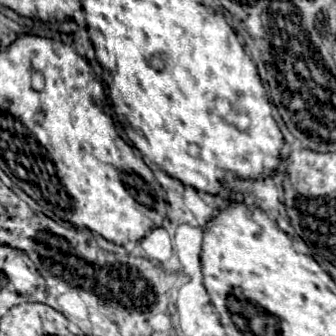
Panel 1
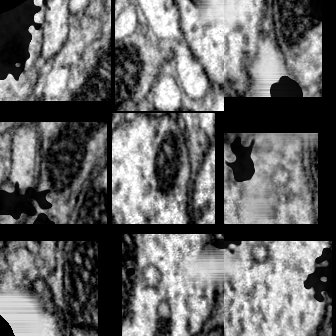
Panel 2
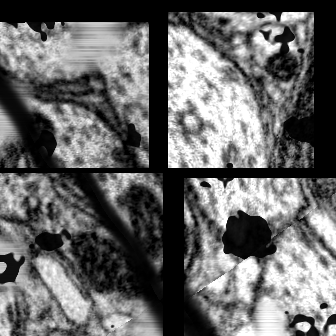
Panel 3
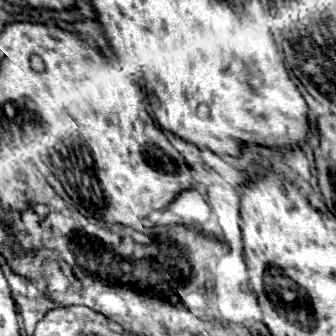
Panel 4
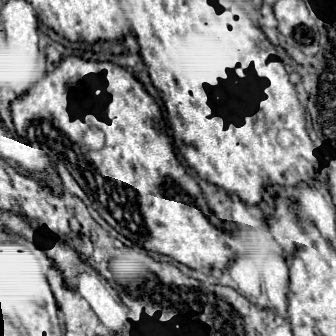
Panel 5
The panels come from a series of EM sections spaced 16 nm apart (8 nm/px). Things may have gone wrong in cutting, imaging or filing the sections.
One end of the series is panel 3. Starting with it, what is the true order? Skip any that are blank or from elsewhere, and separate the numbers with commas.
3, 5, 2, 1, 4

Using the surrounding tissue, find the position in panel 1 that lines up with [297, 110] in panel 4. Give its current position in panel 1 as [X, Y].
[275, 147]

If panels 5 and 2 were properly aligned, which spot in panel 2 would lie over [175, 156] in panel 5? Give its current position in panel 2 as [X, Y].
[186, 209]

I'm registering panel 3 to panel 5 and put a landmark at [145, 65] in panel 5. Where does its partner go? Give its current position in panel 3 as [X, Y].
[111, 104]

